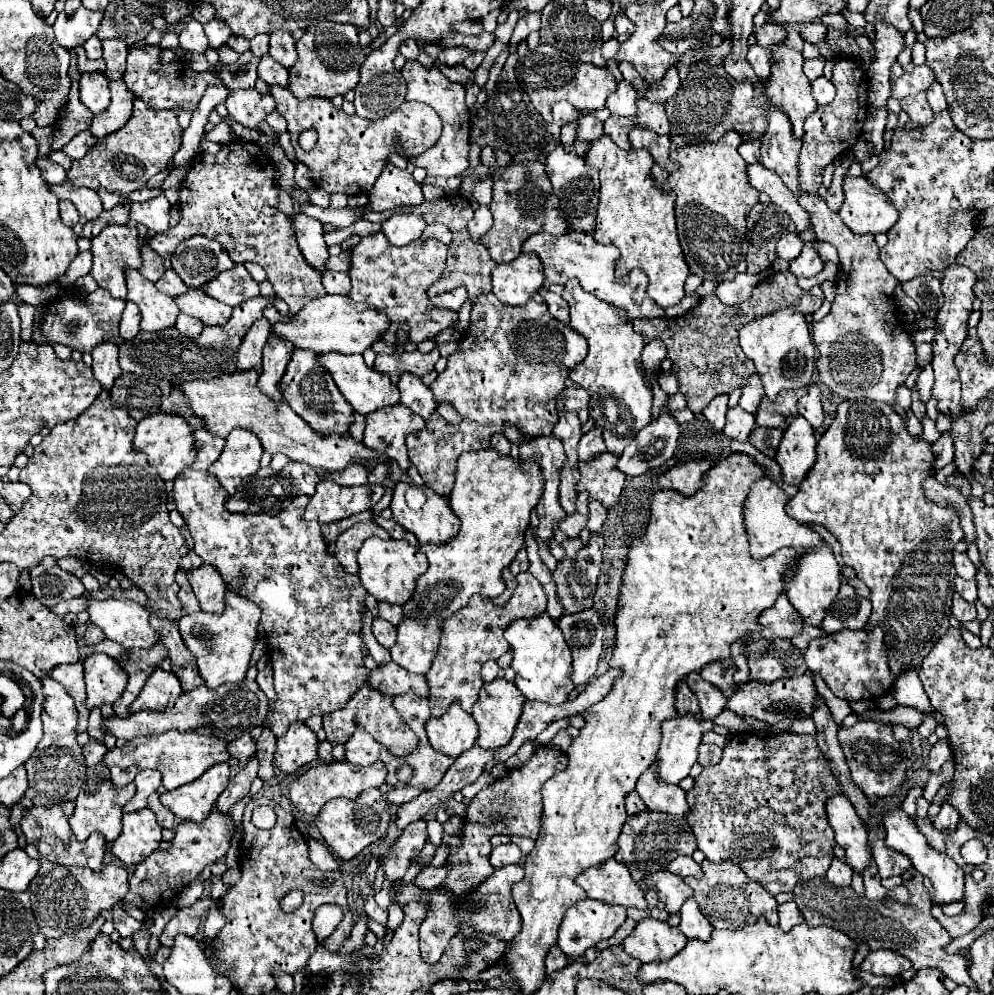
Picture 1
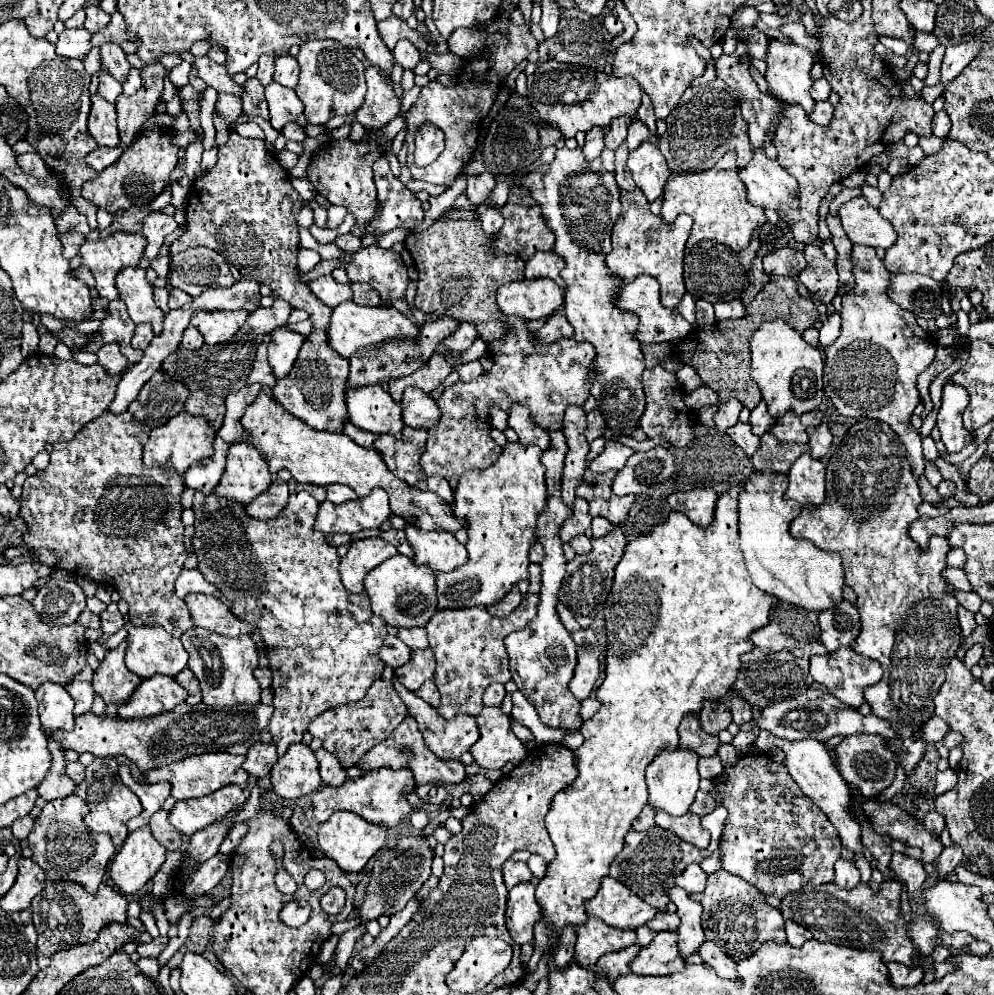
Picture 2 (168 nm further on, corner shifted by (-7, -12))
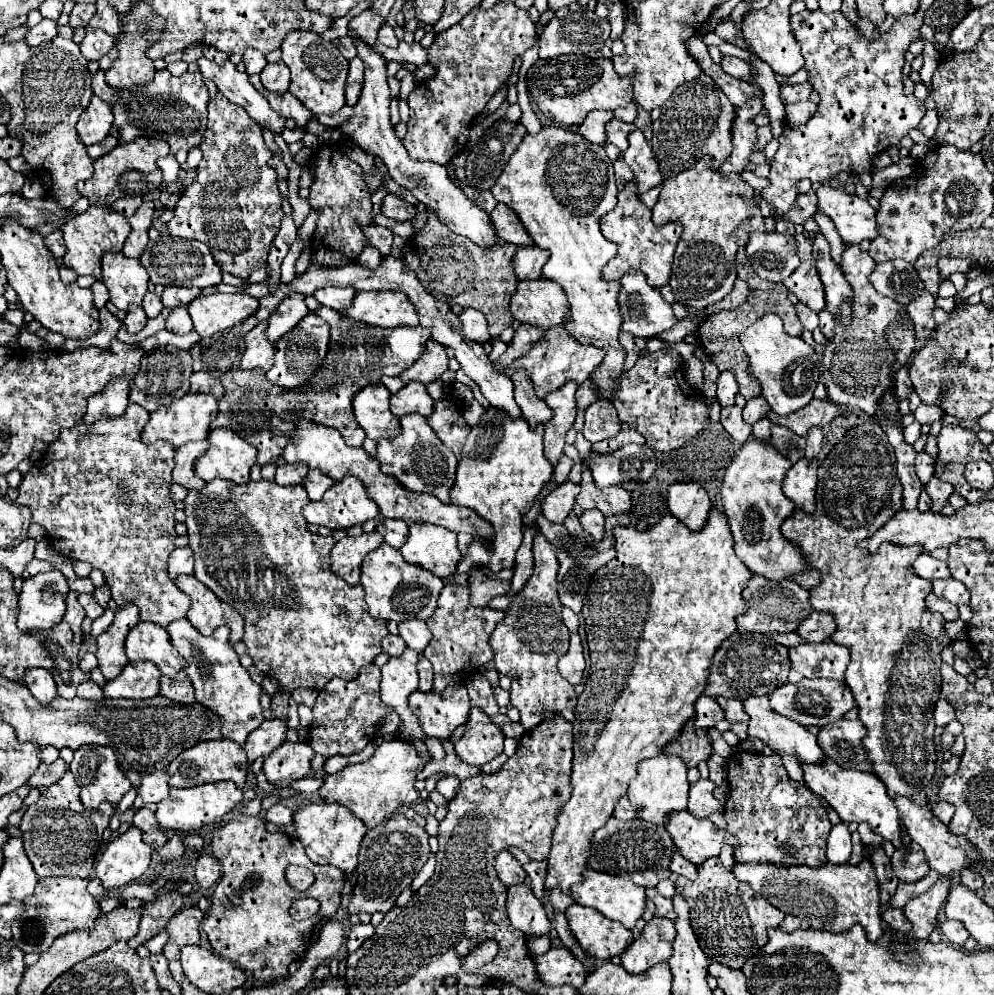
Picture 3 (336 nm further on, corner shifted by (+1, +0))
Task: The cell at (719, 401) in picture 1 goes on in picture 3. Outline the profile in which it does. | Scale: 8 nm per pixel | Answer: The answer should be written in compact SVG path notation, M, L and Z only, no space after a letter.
M721 372L717 378L717 400L719 404L733 406L735 404L735 394L737 394L737 382L731 372Z

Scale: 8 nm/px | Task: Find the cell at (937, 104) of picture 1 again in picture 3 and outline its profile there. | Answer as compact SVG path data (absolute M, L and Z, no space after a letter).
M927 110L927 114L923 116L923 120L921 120L921 124L919 124L919 130L921 130L927 138L933 138L933 134L935 134L935 130L937 130L937 122L939 122L937 110Z

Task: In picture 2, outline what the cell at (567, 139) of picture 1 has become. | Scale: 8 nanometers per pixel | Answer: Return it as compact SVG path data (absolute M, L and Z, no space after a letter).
M595 126L595 128L591 128L591 130L587 132L585 146L583 146L583 152L585 152L587 160L595 160L595 158L601 156L601 150L605 148L603 138L605 138L605 132L603 132L603 128L599 128L599 126Z

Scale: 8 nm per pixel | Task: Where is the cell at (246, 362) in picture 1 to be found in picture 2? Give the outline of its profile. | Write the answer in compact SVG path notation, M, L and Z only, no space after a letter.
M269 334L263 338L263 342L261 342L261 346L257 348L257 356L255 356L255 362L253 362L253 370L251 370L251 374L249 374L249 384L265 384L265 386L269 386L269 388L273 388L275 386L275 376L273 376L273 370L271 370L271 366L269 366L269 362L267 362L267 344L269 344Z

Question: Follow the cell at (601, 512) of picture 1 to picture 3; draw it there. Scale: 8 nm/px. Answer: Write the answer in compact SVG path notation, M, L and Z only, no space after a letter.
M585 510L579 518L583 530L587 534L591 534L593 540L601 540L603 538L603 522L605 522L605 516L599 512L599 510Z

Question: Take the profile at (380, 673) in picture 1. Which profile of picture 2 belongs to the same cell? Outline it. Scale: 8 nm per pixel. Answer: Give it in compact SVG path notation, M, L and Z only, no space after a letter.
M427 680L427 684L423 684L423 686L419 688L417 696L423 698L427 704L433 704L435 708L439 706L439 690L437 690L437 686L435 686L433 680Z

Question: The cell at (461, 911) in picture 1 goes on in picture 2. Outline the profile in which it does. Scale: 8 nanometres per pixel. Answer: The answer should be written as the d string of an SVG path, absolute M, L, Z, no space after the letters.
M531 882L517 884L509 890L507 902L507 930L517 944L533 940L533 926L541 920L541 908L535 900L535 886Z

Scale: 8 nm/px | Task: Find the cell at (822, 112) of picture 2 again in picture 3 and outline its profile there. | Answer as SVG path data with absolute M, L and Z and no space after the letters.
M801 100L795 104L787 104L787 122L789 124L805 124L817 110L817 104L811 100Z

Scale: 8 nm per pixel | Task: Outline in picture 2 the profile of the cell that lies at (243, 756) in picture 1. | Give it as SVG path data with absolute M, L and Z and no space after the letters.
M257 742L249 748L247 752L247 760L243 762L243 768L255 776L255 778L263 778L271 772L271 768L275 766L277 762L277 748L273 742L269 744L263 744L263 742Z

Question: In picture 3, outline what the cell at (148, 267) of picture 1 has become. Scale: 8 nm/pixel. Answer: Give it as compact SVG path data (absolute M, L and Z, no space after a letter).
M147 292L145 294L145 300L143 300L143 310L149 318L155 318L161 314L163 310L163 304L161 304L161 298L155 294L155 292Z

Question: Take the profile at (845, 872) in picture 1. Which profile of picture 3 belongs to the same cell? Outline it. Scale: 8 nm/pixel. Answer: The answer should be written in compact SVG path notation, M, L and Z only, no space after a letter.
M837 824L831 828L829 844L827 844L827 860L835 866L845 864L851 854L851 834L847 830L847 824Z

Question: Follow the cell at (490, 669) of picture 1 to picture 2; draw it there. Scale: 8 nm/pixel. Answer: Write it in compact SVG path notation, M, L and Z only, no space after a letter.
M491 684L485 692L483 692L483 704L485 706L501 706L505 698L505 688L503 684Z

